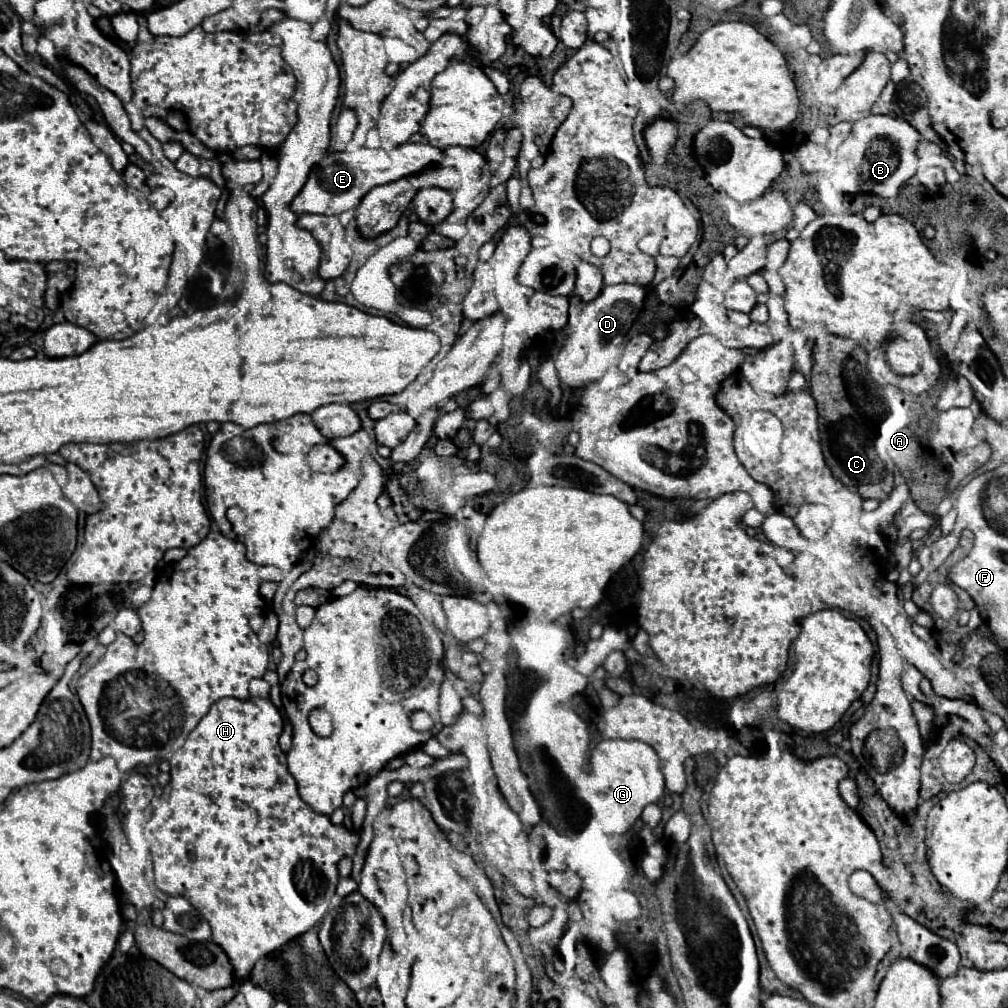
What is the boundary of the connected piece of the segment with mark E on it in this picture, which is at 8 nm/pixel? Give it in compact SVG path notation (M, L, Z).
M400 143L392 151L384 151L382 147L378 149L368 149L368 147L356 147L356 149L346 149L346 151L330 151L310 169L308 181L304 189L296 195L292 201L292 209L302 215L302 213L320 213L320 215L340 215L342 211L356 209L362 201L362 197L376 185L384 185L390 181L396 181L404 175L416 173L424 169L426 165L440 163L444 157L442 149L436 149L428 143Z

